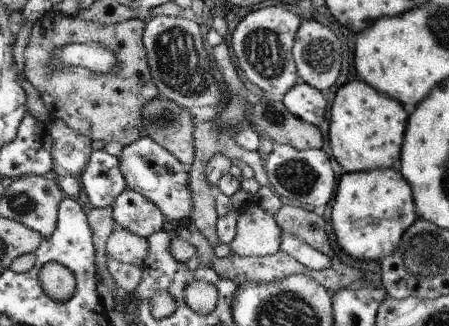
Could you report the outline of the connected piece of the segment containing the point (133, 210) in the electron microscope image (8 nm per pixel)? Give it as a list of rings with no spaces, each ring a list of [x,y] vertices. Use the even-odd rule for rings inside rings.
[[[125,189],[112,204],[116,225],[143,238],[162,231],[166,216],[150,199],[133,189]]]

